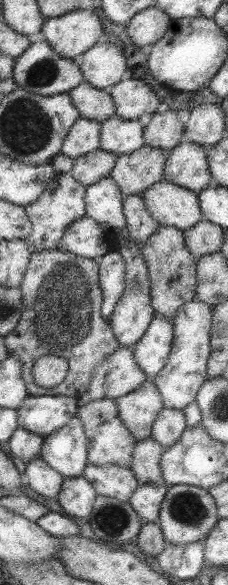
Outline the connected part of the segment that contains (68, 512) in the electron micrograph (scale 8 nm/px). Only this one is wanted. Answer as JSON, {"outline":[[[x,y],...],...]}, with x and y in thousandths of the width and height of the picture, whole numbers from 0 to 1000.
{"outline":[[[342,814],[276,817],[250,856],[281,880],[377,889],[404,874],[421,848],[395,826],[364,814]]]}

